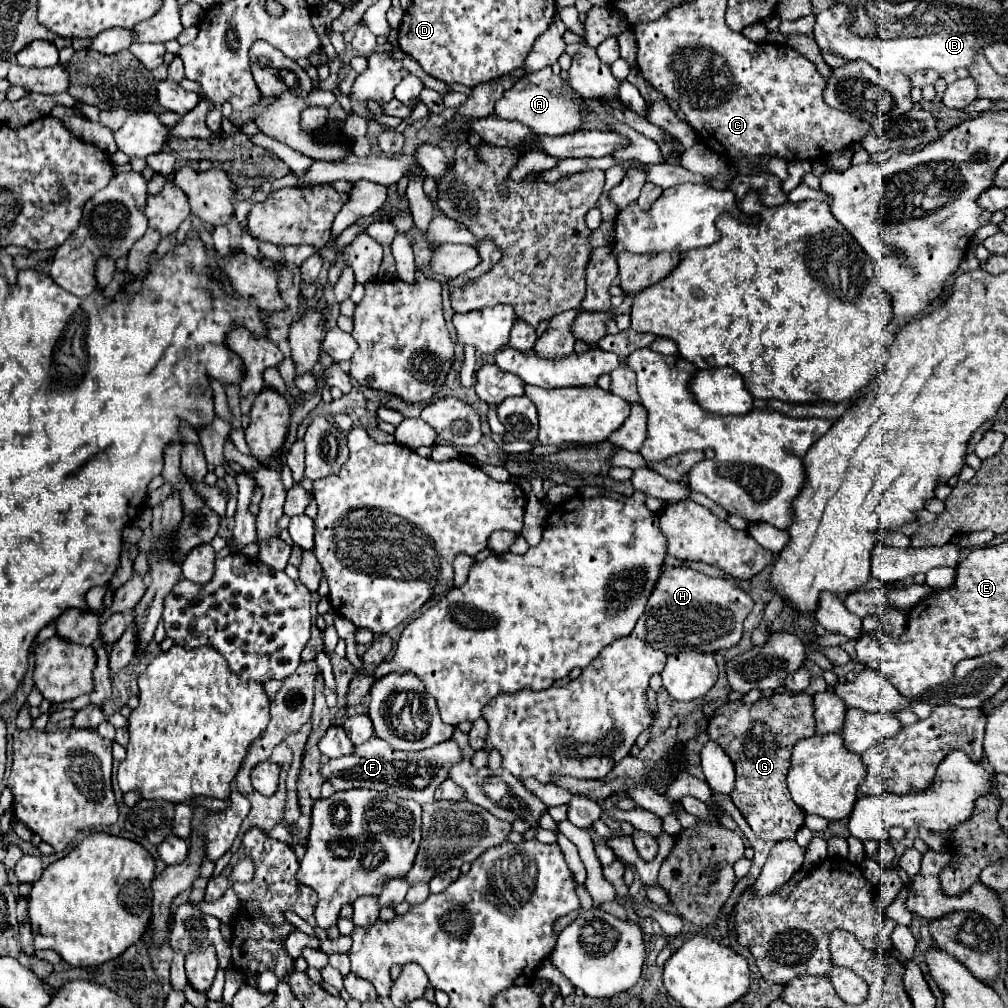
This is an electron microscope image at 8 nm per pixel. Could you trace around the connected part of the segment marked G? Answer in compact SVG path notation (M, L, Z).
M784 692L770 698L760 698L750 706L742 702L726 702L714 710L706 734L726 750L736 766L736 788L730 796L754 834L772 842L794 840L806 814L800 812L790 798L786 774L796 740L816 734L812 696L806 692Z

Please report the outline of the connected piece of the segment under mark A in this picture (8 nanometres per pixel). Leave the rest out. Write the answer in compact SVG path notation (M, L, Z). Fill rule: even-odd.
M542 68L540 72L532 72L532 76L516 80L516 84L496 102L494 114L504 120L516 120L538 136L562 136L576 132L586 116L586 108L578 102L578 98L580 96L568 88L560 74L554 74L552 68Z

